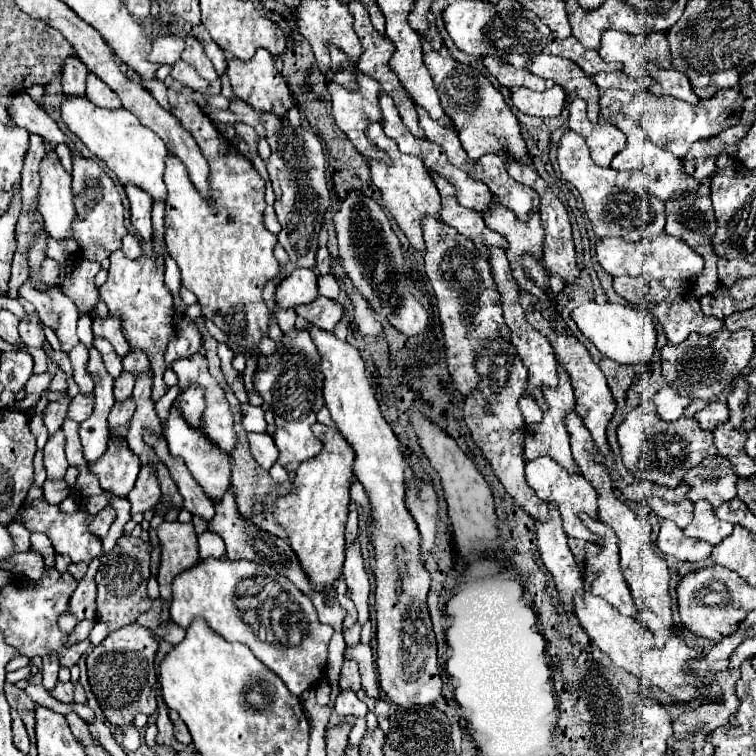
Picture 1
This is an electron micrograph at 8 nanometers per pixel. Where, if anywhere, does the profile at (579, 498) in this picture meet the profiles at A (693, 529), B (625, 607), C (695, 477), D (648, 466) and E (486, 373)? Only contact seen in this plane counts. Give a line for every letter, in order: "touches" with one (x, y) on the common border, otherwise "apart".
A: apart
B: touches (589, 530)
C: apart
D: apart
E: touches (531, 486)

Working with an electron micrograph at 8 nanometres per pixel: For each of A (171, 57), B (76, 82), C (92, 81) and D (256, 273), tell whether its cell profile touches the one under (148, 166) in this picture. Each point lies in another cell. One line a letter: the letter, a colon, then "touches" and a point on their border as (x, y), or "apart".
A: apart
B: touches (73, 96)
C: touches (100, 106)
D: touches (163, 179)

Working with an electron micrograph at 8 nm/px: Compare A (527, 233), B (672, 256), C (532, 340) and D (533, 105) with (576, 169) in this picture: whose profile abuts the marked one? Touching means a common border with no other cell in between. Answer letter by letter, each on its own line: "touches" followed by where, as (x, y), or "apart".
A: apart
B: touches (628, 240)
C: apart
D: apart

